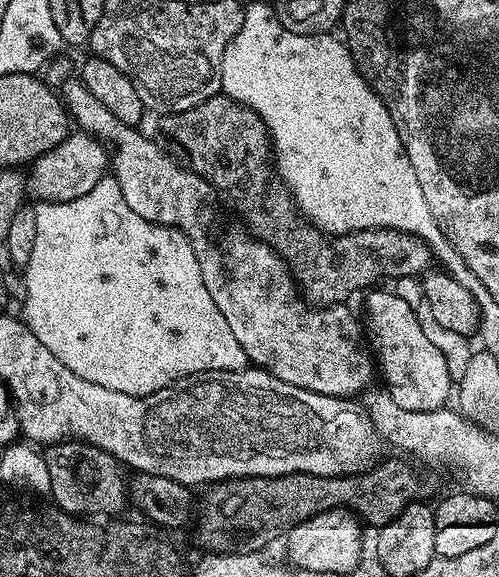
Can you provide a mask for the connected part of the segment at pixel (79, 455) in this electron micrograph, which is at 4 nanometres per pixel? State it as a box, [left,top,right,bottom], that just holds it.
[43,440,129,516]

